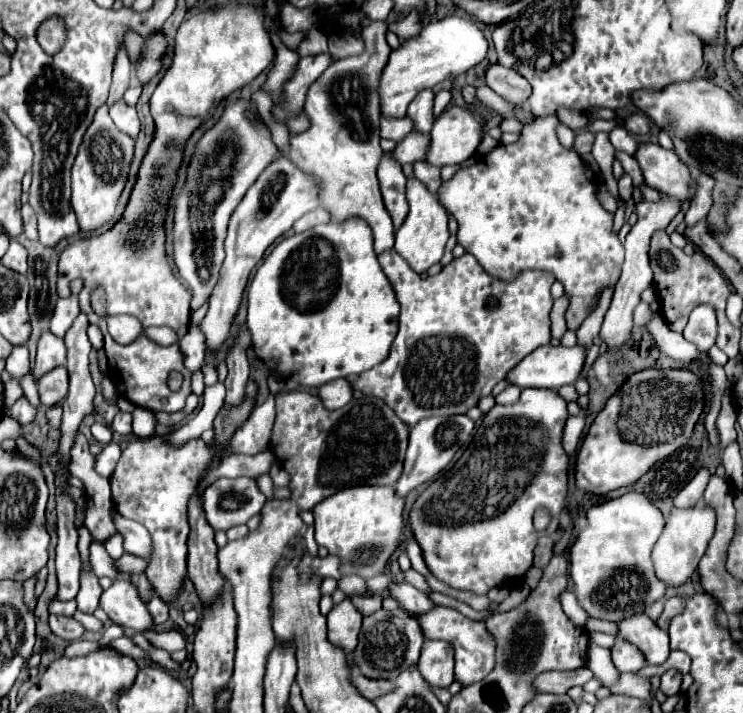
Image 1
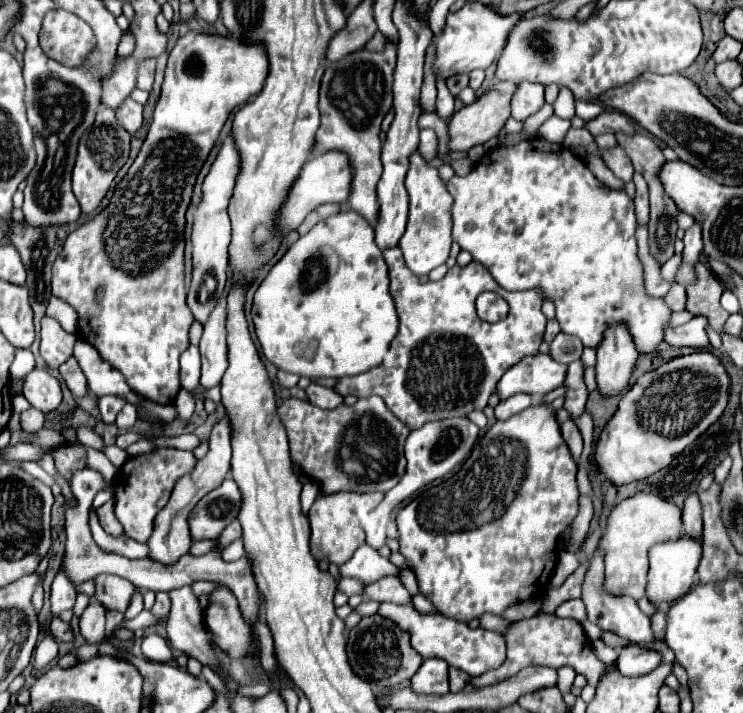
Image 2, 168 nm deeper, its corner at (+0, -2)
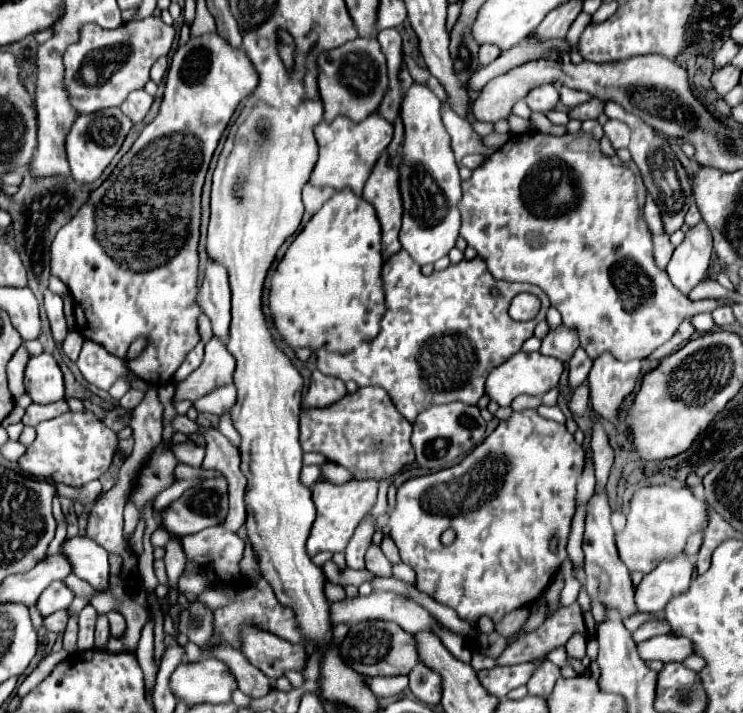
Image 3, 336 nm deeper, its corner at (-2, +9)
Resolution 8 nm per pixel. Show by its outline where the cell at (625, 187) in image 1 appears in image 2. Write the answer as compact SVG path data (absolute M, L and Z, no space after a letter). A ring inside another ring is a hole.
M613 148L613 150L607 150L603 152L601 150L601 156L605 160L605 164L613 170L613 174L623 180L625 184L631 182L631 176L633 176L633 166L631 166L631 160L625 156L625 152L621 152L621 148Z

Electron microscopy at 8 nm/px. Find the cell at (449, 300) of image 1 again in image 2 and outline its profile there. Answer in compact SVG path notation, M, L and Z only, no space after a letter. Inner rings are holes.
M397 246L385 248L383 258L389 266L391 296L399 312L399 332L379 366L357 376L341 378L335 390L341 396L381 396L387 408L411 430L421 428L425 422L483 410L505 370L521 358L537 354L543 342L547 318L541 312L541 292L535 288L523 292L503 290L489 270L475 260L467 266L449 268L439 282L429 280L421 284L405 266ZM487 290L507 300L509 314L505 320L489 324L477 318L475 300Z

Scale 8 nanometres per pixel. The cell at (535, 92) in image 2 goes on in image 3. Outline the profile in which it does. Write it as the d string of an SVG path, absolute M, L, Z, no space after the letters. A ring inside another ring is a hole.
M541 85L529 91L529 95L525 97L527 105L531 111L541 111L547 113L551 109L555 109L555 105L559 103L559 91L555 85Z

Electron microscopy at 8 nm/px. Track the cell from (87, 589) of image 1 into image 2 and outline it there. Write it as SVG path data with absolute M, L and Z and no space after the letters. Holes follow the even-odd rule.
M89 598L89 606L79 616L79 628L89 644L97 644L105 638L105 608L95 598Z

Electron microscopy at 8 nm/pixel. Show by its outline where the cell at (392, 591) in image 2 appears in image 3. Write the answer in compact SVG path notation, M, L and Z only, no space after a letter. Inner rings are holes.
M371 543L371 547L367 549L367 555L365 555L365 563L371 573L375 573L379 577L391 577L391 563L387 561L387 557L379 549L379 545Z

